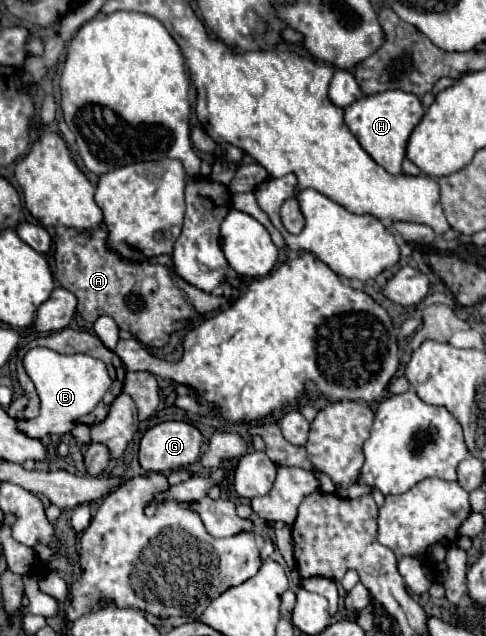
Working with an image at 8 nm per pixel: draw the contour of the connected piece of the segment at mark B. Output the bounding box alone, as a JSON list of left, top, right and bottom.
[20,348,111,438]

